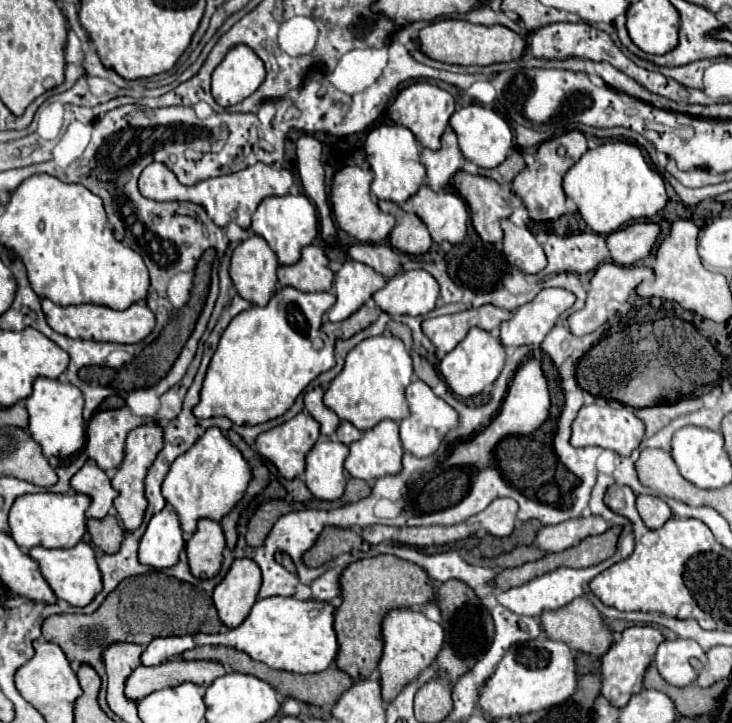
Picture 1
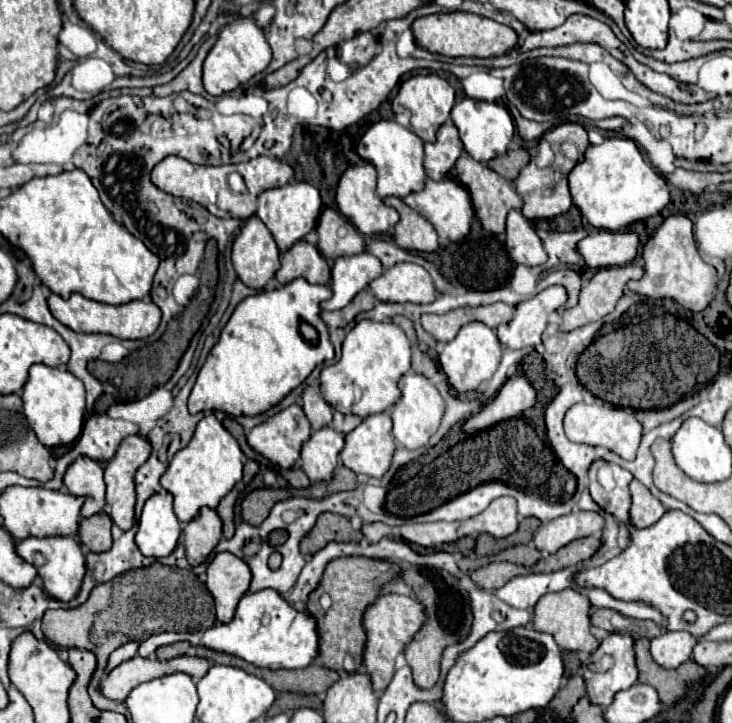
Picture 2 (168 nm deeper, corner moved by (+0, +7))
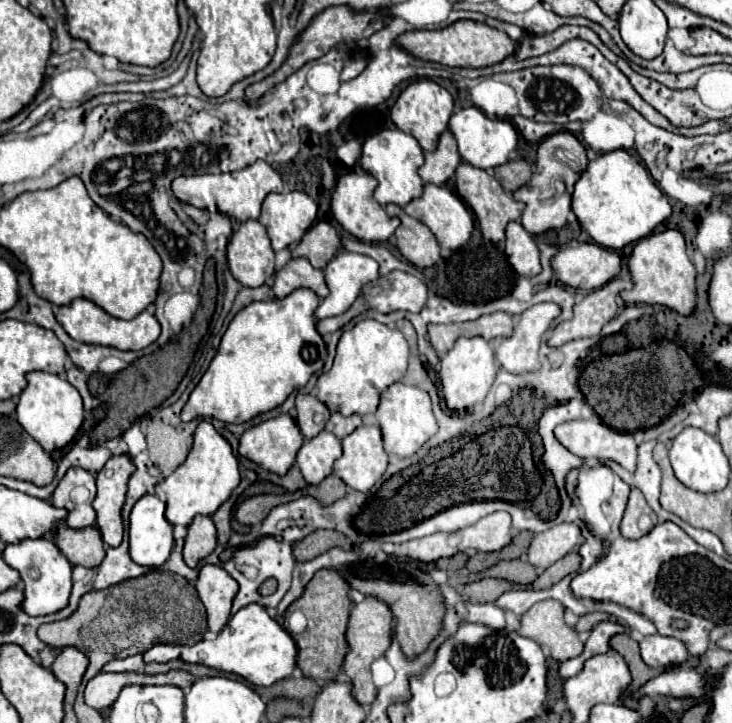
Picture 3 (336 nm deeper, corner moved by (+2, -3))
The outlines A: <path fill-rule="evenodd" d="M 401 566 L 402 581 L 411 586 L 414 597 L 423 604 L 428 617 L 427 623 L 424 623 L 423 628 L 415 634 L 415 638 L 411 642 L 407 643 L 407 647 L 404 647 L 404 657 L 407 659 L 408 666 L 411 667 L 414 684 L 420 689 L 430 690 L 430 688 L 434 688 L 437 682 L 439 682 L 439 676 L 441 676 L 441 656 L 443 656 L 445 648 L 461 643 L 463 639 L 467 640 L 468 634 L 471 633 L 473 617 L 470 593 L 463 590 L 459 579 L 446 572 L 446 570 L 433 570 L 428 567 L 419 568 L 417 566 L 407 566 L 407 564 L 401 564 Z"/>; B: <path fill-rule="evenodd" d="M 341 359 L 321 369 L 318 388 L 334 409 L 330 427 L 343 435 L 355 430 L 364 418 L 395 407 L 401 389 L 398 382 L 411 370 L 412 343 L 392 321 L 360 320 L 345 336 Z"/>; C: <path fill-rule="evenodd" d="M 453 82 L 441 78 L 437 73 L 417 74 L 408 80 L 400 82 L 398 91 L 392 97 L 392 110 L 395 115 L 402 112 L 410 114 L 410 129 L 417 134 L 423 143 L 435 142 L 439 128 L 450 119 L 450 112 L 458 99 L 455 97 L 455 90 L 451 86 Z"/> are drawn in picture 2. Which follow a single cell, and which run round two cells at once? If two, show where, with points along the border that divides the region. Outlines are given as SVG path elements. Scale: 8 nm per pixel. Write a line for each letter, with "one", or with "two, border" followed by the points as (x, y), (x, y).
A: one
B: two, border (334, 411), (352, 413), (362, 419)
C: one

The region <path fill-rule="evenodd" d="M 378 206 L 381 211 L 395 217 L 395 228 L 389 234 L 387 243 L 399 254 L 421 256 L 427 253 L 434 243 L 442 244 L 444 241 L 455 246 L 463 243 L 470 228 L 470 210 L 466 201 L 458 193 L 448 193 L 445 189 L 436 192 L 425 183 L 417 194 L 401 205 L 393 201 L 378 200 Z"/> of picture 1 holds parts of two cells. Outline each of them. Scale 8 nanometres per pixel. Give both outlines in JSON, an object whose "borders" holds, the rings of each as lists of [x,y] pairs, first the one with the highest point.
{"borders":[[[[424,183],[417,194],[400,205],[423,221],[434,243],[463,243],[470,228],[470,210],[458,193],[436,192]]],[[[378,200],[381,211],[393,215],[395,228],[388,236],[389,243],[399,254],[421,256],[434,244],[431,234],[423,221],[413,213],[404,212],[400,205],[393,201]]]]}

